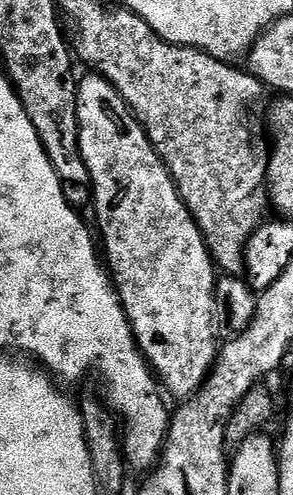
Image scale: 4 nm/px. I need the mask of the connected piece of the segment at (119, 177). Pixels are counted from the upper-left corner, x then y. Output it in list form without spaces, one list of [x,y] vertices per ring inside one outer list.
[[[87,74],[84,80],[82,77],[75,93],[79,145],[85,158],[85,166],[89,166],[90,191],[95,191],[95,216],[99,219],[100,232],[98,235],[101,237],[101,248],[105,253],[113,283],[119,293],[119,301],[123,304],[127,321],[131,323],[139,351],[151,365],[158,383],[165,389],[168,397],[176,396],[176,401],[186,402],[207,381],[221,347],[221,340],[215,337],[217,265],[203,240],[203,231],[179,197],[175,183],[167,173],[166,164],[153,150],[145,130],[139,125],[139,119],[132,114],[125,98],[121,98],[118,90],[104,76],[98,74]]]

